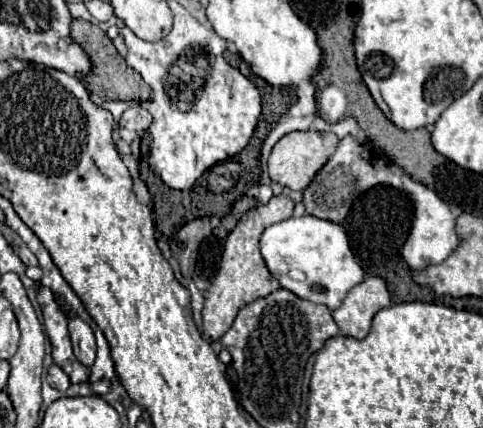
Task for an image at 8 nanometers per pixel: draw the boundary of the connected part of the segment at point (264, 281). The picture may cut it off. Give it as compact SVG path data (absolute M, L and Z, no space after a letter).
M285 195L273 197L267 205L257 205L249 209L235 229L229 233L225 241L225 249L221 255L221 267L211 283L211 287L205 291L205 303L203 303L203 335L209 341L219 341L223 333L233 325L233 319L237 317L239 309L243 305L249 305L251 301L257 301L259 297L267 297L269 293L279 289L277 279L271 277L271 273L265 267L265 261L259 253L259 237L261 233L283 219L289 219L293 213L293 201Z

